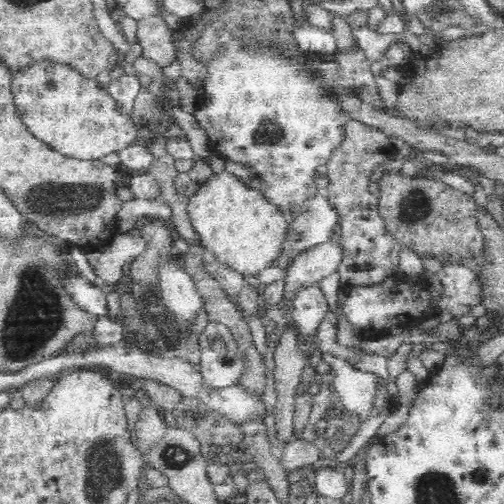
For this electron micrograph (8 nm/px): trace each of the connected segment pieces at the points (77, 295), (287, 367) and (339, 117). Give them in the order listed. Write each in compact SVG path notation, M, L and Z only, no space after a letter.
M75 272L66 280L66 289L72 292L73 300L76 300L82 308L86 309L86 312L97 317L106 317L108 314L106 294L100 285L93 285Z
M288 323L273 352L275 360L273 378L277 391L274 422L278 430L278 438L287 443L294 438L292 418L295 412L296 388L307 366L306 357L299 350L300 340L294 327Z
M235 37L234 40L224 41L222 49L206 66L206 78L198 90L197 106L193 113L208 135L208 147L212 150L212 154L224 154L227 160L249 167L259 178L261 182L260 191L268 198L268 201L278 205L285 215L294 213L295 205L315 196L316 185L313 180L316 176L316 168L322 164L326 165L337 146L344 142L344 124L353 120L353 116L345 111L344 105L341 104L340 97L336 93L338 87L345 86L341 77L341 64L337 61L337 56L330 53L300 51L300 49L294 51L286 40L264 41L253 40L253 37Z

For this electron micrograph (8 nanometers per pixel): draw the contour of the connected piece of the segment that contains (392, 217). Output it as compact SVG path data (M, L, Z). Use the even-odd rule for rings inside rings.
M399 172L384 173L377 187L380 215L388 227L388 233L398 239L402 250L412 250L422 258L433 257L443 264L462 258L478 260L485 243L472 196L434 178L408 177ZM418 196L422 196L424 204L428 206L428 214L424 218L418 218Z

